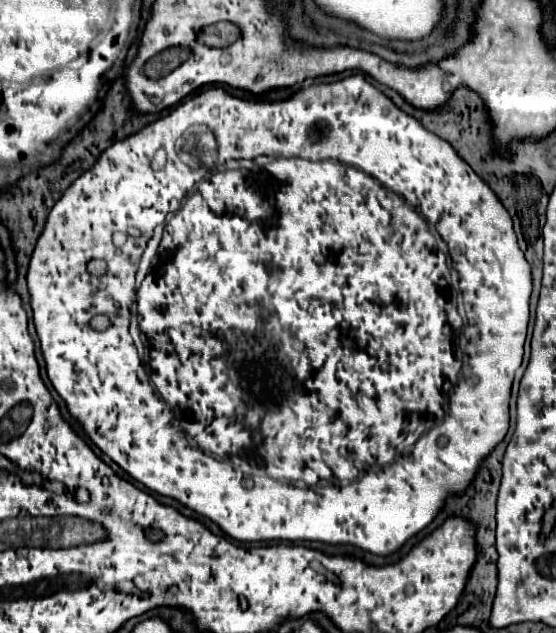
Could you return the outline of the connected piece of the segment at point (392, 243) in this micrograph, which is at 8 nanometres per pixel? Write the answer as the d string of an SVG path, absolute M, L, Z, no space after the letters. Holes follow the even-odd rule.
M356 73L356 75L350 75L350 77L344 77L344 79L340 79L340 81L332 81L332 83L312 83L312 85L308 85L308 87L302 87L302 89L298 89L298 91L296 91L296 93L292 93L292 97L288 97L288 99L280 99L280 101L264 101L264 99L244 99L244 97L236 97L236 95L234 95L234 93L230 93L230 91L228 91L228 89L224 89L224 87L212 87L212 89L206 89L206 91L200 91L200 93L198 93L198 95L192 95L192 97L190 97L190 99L186 99L186 101L184 101L184 103L180 103L180 105L178 105L178 107L176 107L176 109L174 109L174 111L172 111L172 113L170 113L170 115L166 115L166 117L160 117L160 119L156 119L156 121L152 121L152 123L148 123L148 125L146 125L146 127L142 127L142 129L140 129L140 131L138 131L138 133L134 133L134 135L128 135L128 137L126 137L126 139L122 139L122 141L118 141L118 143L114 143L114 145L112 145L112 147L108 147L108 149L106 149L106 151L104 151L104 153L102 153L102 155L100 155L100 159L98 159L98 161L96 161L96 163L94 163L94 165L92 165L92 169L88 169L88 171L86 171L86 173L84 173L84 175L80 175L80 177L78 177L78 179L76 179L76 181L74 181L74 183L72 183L72 185L70 185L70 187L68 187L68 189L66 189L66 191L64 191L64 195L62 195L62 197L60 197L60 201L58 201L58 203L56 203L56 205L54 205L54 207L52 207L52 211L50 211L50 213L48 213L48 221L46 221L46 227L50 227L50 231L58 231L58 233L62 233L62 235L66 235L66 237L64 237L64 241L62 241L62 237L60 237L60 241L38 241L38 245L42 245L42 243L46 243L46 245L48 245L48 243L50 243L50 247L36 247L36 255L32 255L32 259L30 259L30 269L28 269L28 293L30 293L30 307L32 307L32 313L34 313L34 327L36 327L36 333L38 333L38 339L40 339L40 349L42 349L42 357L44 357L44 361L46 361L46 373L48 373L48 377L50 377L50 381L52 381L52 385L54 385L54 389L56 389L56 391L58 391L58 395L60 395L60 397L62 397L62 399L64 399L64 401L66 401L66 407L68 407L68 413L70 413L70 415L72 415L72 417L74 417L74 419L76 419L76 421L78 421L78 423L80 423L80 425L82 425L82 429L84 429L84 431L86 431L86 435L88 435L88 437L90 437L90 439L92 439L92 443L94 443L94 445L96 445L96 447L98 447L98 449L100 449L100 451L102 451L102 453L104 453L104 455L108 455L108 457L110 457L110 459L112 459L112 461L114 461L114 463L116 463L116 465L118 465L118 467L120 467L120 469L122 469L122 471L126 471L126 473L128 473L128 475L130 475L130 477L132 477L132 479L136 479L136 481L138 481L138 483L142 483L142 485L144 485L144 487L146 487L146 489L150 489L150 491L154 491L154 493L160 493L160 495L164 495L164 497L170 497L170 499L176 499L176 501L180 501L180 503L182 503L182 505L184 505L184 507L188 507L188 509L190 509L190 511L196 511L196 513L198 513L198 515L202 515L202 517L206 517L206 519L210 519L210 521L214 521L214 523L216 523L216 525L218 525L218 527L220 527L220 529L222 529L222 531L224 531L224 533L226 533L226 535L230 535L230 537L232 537L232 539L236 539L236 541L242 541L242 543L256 543L256 541L320 541L320 543L326 543L326 545L352 545L352 547L358 547L358 549L364 549L364 551L370 551L370 553L374 553L374 555L382 555L382 557L388 557L388 555L392 555L392 553L396 553L396 551L398 551L398 549L400 549L400 547L402 547L402 545L404 545L404 543L406 543L406 541L408 541L408 539L412 539L412 537L414 537L414 535L416 535L416 533L420 533L420 531L422 531L422 529L426 529L426 527L428 527L428 525L430 525L430 523L432 523L432 521L434 521L434 519L436 519L436 515L438 515L438 513L440 513L440 511L442 511L442 509L444 509L444 505L446 505L446 499L448 499L448 497L452 497L452 495L458 495L458 493L462 493L462 491L464 491L464 489L466 489L466 485L470 485L470 481L474 481L474 473L478 473L478 465L482 465L482 461L484 461L484 459L486 459L486 457L488 457L488 455L490 455L490 453L492 453L492 451L494 451L494 449L496 449L496 445L498 445L498 443L502 443L502 439L504 439L504 437L506 437L506 433L508 433L508 401L510 401L510 389L512 389L512 381L514 381L514 373L516 373L516 369L518 369L518 367L520 367L520 363L522 363L522 353L524 353L524 339L526 339L526 327L528 327L528 317L530 317L530 293L532 293L532 273L530 273L530 263L526 263L526 257L522 257L522 249L518 249L518 237L514 237L514 223L512 223L512 221L510 221L510 215L508 215L508 213L506 213L506 209L504 209L504 205L502 205L502 203L500 203L500 201L498 201L498 197L494 197L494 193L492 193L492 189L490 189L490 187L486 187L486 183L484 183L484 181L482 181L482 179L480 179L480 177L478 177L478 175L476 175L476 173L474 173L474 169L470 169L470 165L466 165L466 161L460 161L460 157L458 157L458 153L454 153L454 147L450 147L450 145L448 145L448 141L442 141L442 137L438 137L438 135L434 135L434 133L428 133L428 129L426 129L426 127L424 127L424 125L422 125L422 123L420 123L420 121L418 121L418 119L414 119L414 117L412 117L412 115L408 115L408 113L406 113L406 111L402 111L402 109L400 109L400 107L398 107L398 105L394 105L394 103L392 103L392 101L390 101L390 99L388 99L388 97L386 97L386 95L384 95L384 93L382 93L382 91L378 91L378 89L376 89L376 87L374 87L374 85L372 85L372 83L370 83L370 81L368 81L368 79L366 79L366 77L364 77L364 75L362 75L362 73ZM182 125L186 125L186 127L190 127L190 125L206 125L206 127L208 127L208 129L210 129L210 131L212 131L212 133L214 133L214 137L216 137L216 143L218 143L218 163L224 163L224 161L228 161L228 159L254 159L254 157L258 157L258 155L272 155L272 157L274 157L274 159L272 159L272 163L270 163L270 171L260 171L260 173L256 173L256 171L246 171L246 169L236 169L236 171L230 171L230 169L228 169L228 171L216 171L216 173L210 173L210 171L208 171L208 169L206 169L206 167L204 167L204 169L202 169L202 167L200 167L200 169L192 169L192 167L188 167L188 165L186 165L186 163L184 163L184 161L180 161L180 157L178 157L178 153L176 153L176 147L174 147L174 145L176 145L176 141L174 141L174 139L172 139L172 135L182 135ZM158 151L164 151L164 153L166 153L166 163L164 163L164 165L162 165L162 167L158 167L158 169L154 169L154 167L152 167L152 161L154 161L154 159L156 159L156 155L158 155ZM170 211L174 211L174 215L171 215L171 216L172 216L172 219L170 219L170 221L168 221L168 223L167 223L167 222L166 222L166 221L165 221L165 222L163 222L163 223L162 223L162 221L164 221L164 219L166 219L166 215L168 215L168 213L170 213ZM426 219L430 219L430 223L432 223L432 225L434 225L434 227L436 227L436 231L438 231L438 233L440 233L440 235L442 235L442 239L444 239L444 241L446 241L446 245L448 245L448 253L450 253L450 259L452 259L452 263L454 263L454 267L456 267L456 269L458 269L458 273L460 273L460 289L462 289L462 297L464 297L464 307L466 307L466 325L482 325L482 327L484 327L484 329L486 329L486 333L482 333L482 341L468 341L468 357L470 357L470 361L468 361L468 367L464 367L464 371L462 371L462 351L460 351L460 349L458 349L458 345L456 345L456 335L458 335L458 325L462 325L462 317L460 317L460 313L458 313L458 309L456 309L456 301L454 301L454 299L452 299L452 293L450 293L450 285L444 285L444 287L442 287L442 279L444 279L444 269L442 269L442 251L440 251L440 249L438 249L438 243L436 243L436 237L434 237L434 235L432 235L432 231L430 231L430 225L428 225L428 221L426 221ZM92 259L104 259L104 261L106 261L106 263L108 263L108 275L104 275L104 277L102 277L102 279L100 279L100 277L92 277L92 275L90 275L90 273L88 273L88 269L86 269L86 265L88 265L88 261L92 261ZM149 270L150 270L150 277L152 277L152 281L143 281L143 280L144 280L144 278L145 278L145 277L146 277L146 276L147 276L147 275L148 275L148 273L149 273ZM134 273L136 273L136 276L135 276L135 278L136 278L136 280L135 280L135 290L137 290L137 289L138 289L138 288L139 288L139 287L140 287L140 289L138 289L138 291L136 291L136 304L135 304L135 303L134 303L134 304L133 304L133 305L132 305L132 307L131 307L131 315L132 315L132 317L131 317L131 322L130 322L130 333L128 333L128 327L126 327L126 325L128 325L128 323L124 323L124 321L114 321L114 323L112 323L112 325L114 325L114 327L108 327L108 329L106 329L106 331L104 331L104 333L106 333L106 335L104 335L104 333L100 333L100 331L94 331L94 329L92 329L92 327L90 327L90 319L92 319L92 317L94 317L94 315L96 315L96 313L106 313L106 305L126 305L126 301L128 301L128 303L130 303L130 301L132 301L132 297L128 297L128 299L126 299L126 297L122 297L122 291L126 291L126 287L128 287L128 291L130 291L130 295L132 295L132 281L134 281ZM108 279L122 279L122 281L124 281L124 279L126 279L126 281L128 281L128 283L130 283L130 285L126 285L126 283L124 283L124 285L118 285L118 289L116 289L116 287L110 287L110 289L104 289L104 285L106 285L106 281L108 281ZM139 325L164 325L164 347L162 347L162 359L154 359L154 361L150 361L150 365L148 365L148 373L146 373L146 369L144 369L144 365L142 365L142 361L140 361L140 357L141 357L141 359L144 359L144 358L145 358L145 356L144 356L144 355L145 355L145 354L146 354L146 348L145 348L145 347L144 347L144 346L136 346L136 347L134 347L134 343L135 343L135 345L137 345L137 344L140 344L140 331L139 331L139 328L138 328L138 326L139 326ZM256 379L258 379L258 409L260 409L260 405L262 405L262 407L264 407L264 411L266 411L266 409L268 409L268 411L270 411L270 409L272 409L272 401L274 401L274 419L266 419L266 417L264 417L264 415L258 415L258 421L252 421L252 419L248 419L248 411L250 411L250 409L254 409L254 407L256 407L256 395L254 395L254 387L256 387ZM442 435L448 435L448 445L444 445L444 447L440 447L440 445L438 445L438 437L442 437ZM250 459L258 459L258 461L260 461L260 459L262 459L262 463L266 463L266 465L264 465L264 469L252 469L252 467L250 467ZM246 479L252 479L252 487L246 487Z

